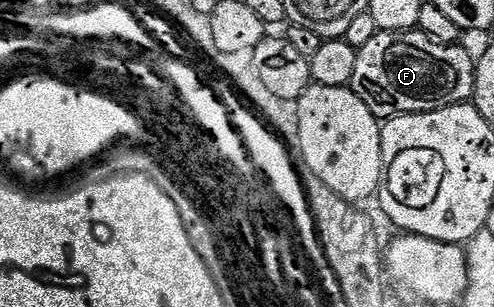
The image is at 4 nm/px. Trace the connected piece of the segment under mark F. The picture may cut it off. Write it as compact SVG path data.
M419 30L377 31L376 36L357 51L350 87L377 118L433 112L446 106L467 104L474 90L476 60L460 47L459 43L439 44Z

